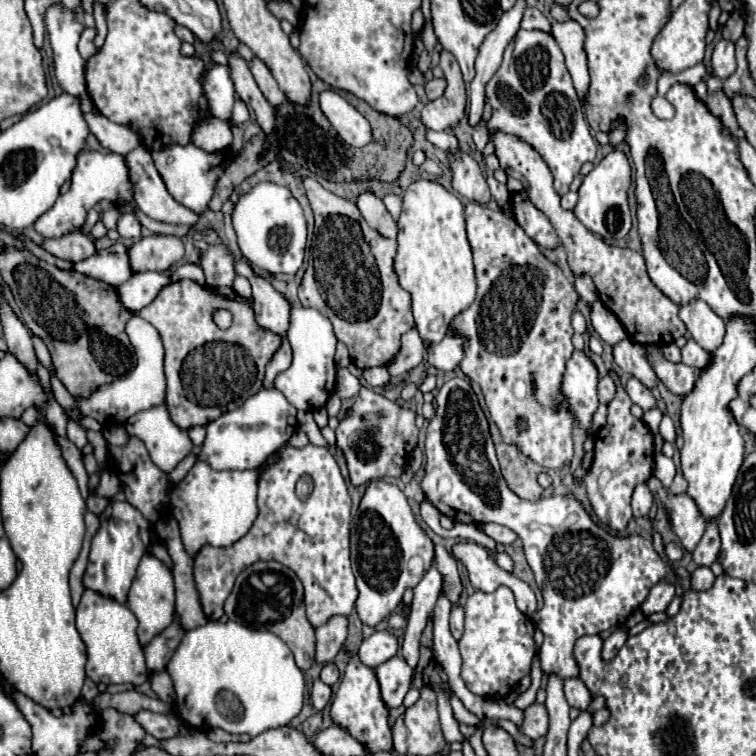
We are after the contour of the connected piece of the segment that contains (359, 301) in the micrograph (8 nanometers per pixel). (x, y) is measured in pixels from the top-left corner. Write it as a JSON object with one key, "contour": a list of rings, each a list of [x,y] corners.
{"contour":[[[302,177],[302,183],[304,183],[306,197],[310,201],[310,207],[312,207],[314,219],[316,219],[316,241],[312,247],[314,251],[310,251],[308,269],[298,287],[300,303],[304,307],[312,307],[312,309],[324,313],[324,317],[330,319],[330,323],[334,325],[336,339],[348,347],[350,359],[358,369],[388,365],[400,349],[400,337],[408,329],[414,327],[410,293],[398,285],[398,279],[394,273],[396,241],[386,239],[378,231],[370,229],[368,223],[362,219],[356,203],[346,201],[346,199],[326,191],[312,177]]]}

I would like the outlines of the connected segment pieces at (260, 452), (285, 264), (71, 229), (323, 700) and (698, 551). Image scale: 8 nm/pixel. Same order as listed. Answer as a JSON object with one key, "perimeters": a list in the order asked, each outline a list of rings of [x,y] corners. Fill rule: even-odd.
{"perimeters":[[[[260,389],[238,409],[228,411],[224,417],[206,425],[206,439],[198,453],[198,461],[208,463],[216,471],[262,467],[266,457],[284,447],[296,429],[296,409],[286,401],[286,397],[278,389]]],[[[270,181],[256,183],[234,205],[232,223],[238,245],[254,269],[258,267],[268,273],[294,275],[302,267],[306,249],[306,219],[300,203],[292,197],[288,187]]],[[[84,149],[80,153],[78,165],[76,165],[76,169],[72,173],[72,187],[70,187],[70,191],[60,195],[56,199],[56,203],[52,205],[52,209],[48,209],[46,213],[42,213],[36,219],[34,229],[42,237],[52,237],[52,239],[62,237],[66,233],[76,233],[76,231],[80,231],[84,227],[88,209],[92,209],[102,199],[108,199],[114,205],[134,203],[134,189],[132,189],[128,165],[124,165],[124,155],[100,153],[100,151]]],[[[320,679],[314,681],[314,687],[312,687],[312,693],[310,693],[310,699],[312,699],[312,705],[316,711],[322,711],[326,707],[326,703],[330,701],[330,695],[332,695],[332,689],[326,683],[322,683]]],[[[710,521],[706,525],[706,531],[704,531],[698,547],[692,553],[692,559],[696,565],[710,567],[718,559],[718,553],[720,553],[720,535],[718,535],[716,521]]]]}

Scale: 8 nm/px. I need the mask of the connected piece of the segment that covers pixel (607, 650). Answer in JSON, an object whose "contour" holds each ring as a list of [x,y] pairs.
{"contour":[[[616,629],[616,631],[612,631],[612,633],[610,633],[610,637],[608,637],[608,639],[604,639],[604,647],[602,647],[602,659],[604,659],[604,661],[612,661],[614,653],[616,653],[616,651],[618,651],[618,649],[624,645],[626,637],[628,637],[626,629]]]}

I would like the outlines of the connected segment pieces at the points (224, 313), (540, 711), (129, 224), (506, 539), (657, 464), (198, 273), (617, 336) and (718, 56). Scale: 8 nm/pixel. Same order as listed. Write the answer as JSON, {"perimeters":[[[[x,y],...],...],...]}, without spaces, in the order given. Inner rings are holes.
{"perimeters":[[[[216,309],[214,315],[214,323],[220,327],[220,329],[228,329],[230,323],[232,323],[232,313],[228,313],[228,309]]],[[[530,705],[524,709],[524,721],[522,725],[518,725],[518,731],[526,737],[530,737],[532,741],[536,741],[538,737],[544,737],[548,733],[548,711],[544,705]]],[[[126,213],[120,221],[118,221],[118,233],[120,235],[134,235],[134,237],[140,237],[140,223],[134,215]]],[[[484,523],[482,531],[490,535],[496,543],[502,543],[502,545],[512,545],[516,541],[516,533],[512,533],[512,529],[496,525],[496,523]]],[[[658,453],[656,459],[654,459],[654,475],[656,475],[656,477],[664,483],[664,487],[668,489],[670,483],[672,483],[672,479],[674,479],[674,475],[676,475],[676,467],[674,467],[672,459],[666,457],[666,455],[662,455],[662,453]]],[[[190,263],[178,267],[178,269],[172,273],[172,281],[180,281],[180,279],[192,279],[192,281],[204,285],[202,267],[200,267],[200,265],[190,265]]],[[[596,301],[592,305],[592,327],[610,345],[616,345],[624,337],[628,337],[626,329],[620,325],[618,317],[610,309],[606,309],[600,301]]],[[[720,39],[712,51],[712,73],[718,79],[728,79],[736,71],[736,59],[734,59],[734,43]]]]}

